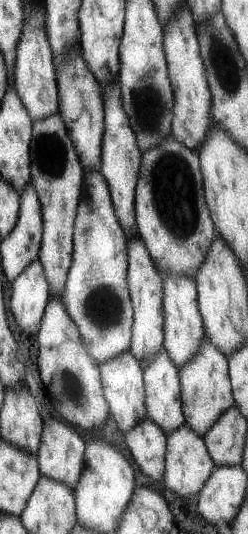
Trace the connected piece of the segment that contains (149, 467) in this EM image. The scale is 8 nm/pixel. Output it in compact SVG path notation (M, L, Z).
M148 419L136 422L125 434L125 443L141 474L162 482L165 434Z

